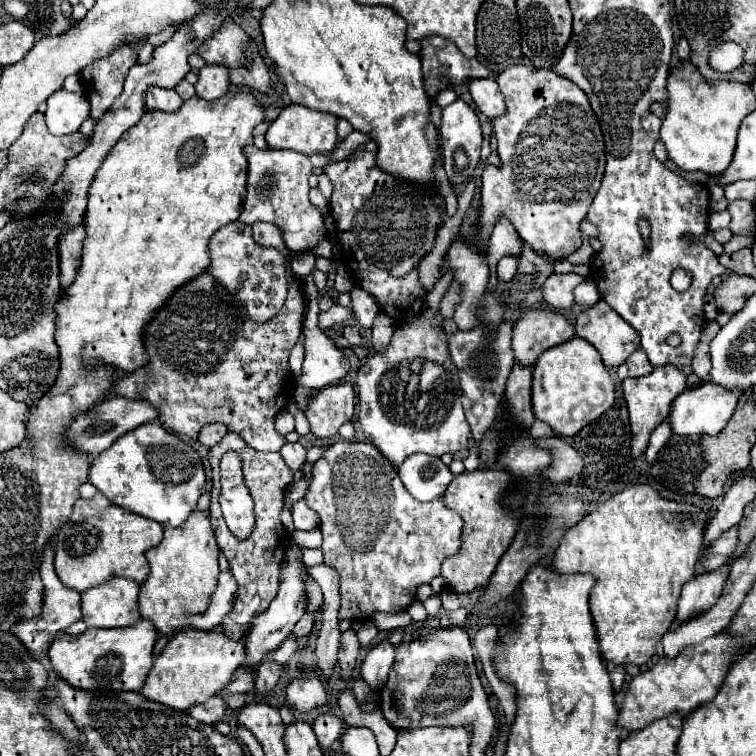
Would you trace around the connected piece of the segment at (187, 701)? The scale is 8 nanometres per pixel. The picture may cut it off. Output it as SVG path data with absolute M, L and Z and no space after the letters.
M185 628L177 632L161 656L155 658L155 664L147 676L147 682L139 690L145 698L171 706L175 710L187 710L193 702L207 702L211 696L221 692L245 660L245 642L233 640L221 630L195 630Z

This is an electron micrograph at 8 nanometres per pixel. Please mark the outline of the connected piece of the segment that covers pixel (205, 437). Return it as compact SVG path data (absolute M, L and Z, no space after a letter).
M213 422L213 424L207 424L205 428L201 428L197 440L199 440L201 444L205 444L207 448L211 448L211 446L215 446L215 444L225 436L225 432L227 432L227 426L225 426L225 424Z

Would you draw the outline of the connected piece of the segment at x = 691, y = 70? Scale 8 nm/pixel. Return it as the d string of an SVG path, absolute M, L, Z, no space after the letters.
M689 60L677 62L667 78L667 102L665 106L657 106L657 114L663 120L661 140L669 160L683 170L701 170L709 176L721 174L733 158L737 130L743 118L753 110L755 96L749 84L705 80Z

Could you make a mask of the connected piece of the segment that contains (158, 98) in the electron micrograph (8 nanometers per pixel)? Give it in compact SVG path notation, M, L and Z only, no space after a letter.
M151 86L147 90L145 102L147 102L147 110L165 110L165 112L179 110L179 106L183 104L181 96L175 90L159 88L159 86Z

